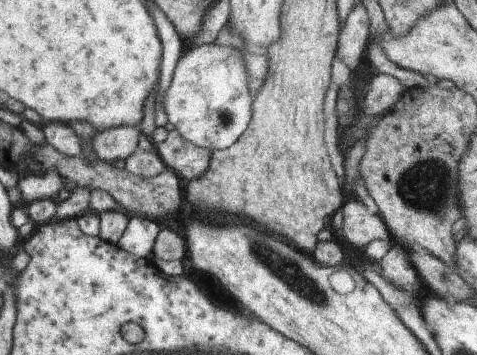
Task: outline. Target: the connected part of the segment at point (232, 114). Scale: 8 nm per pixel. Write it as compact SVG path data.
M205 43L204 45L187 46L184 55L174 72L170 89L164 95L167 118L187 140L195 146L209 149L211 152L228 149L233 146L252 122L255 98L250 89L250 72L246 54L233 45Z

